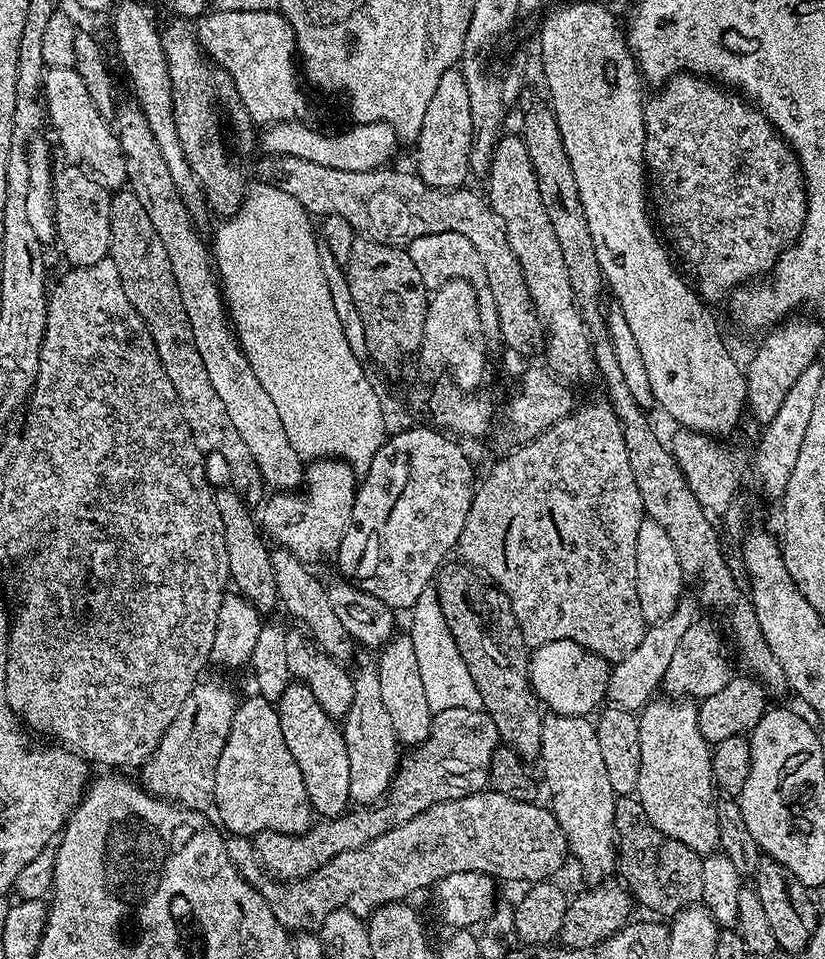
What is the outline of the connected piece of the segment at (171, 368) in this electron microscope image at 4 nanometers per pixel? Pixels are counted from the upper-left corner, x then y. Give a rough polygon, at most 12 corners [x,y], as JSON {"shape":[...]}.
{"shape":[[130,188],[109,259],[201,455],[250,506],[266,485],[195,345],[166,246]]}

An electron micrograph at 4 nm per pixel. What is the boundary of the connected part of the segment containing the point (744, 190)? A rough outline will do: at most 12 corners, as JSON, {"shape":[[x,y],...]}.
{"shape":[[699,74],[643,101],[650,204],[701,300],[771,273],[793,148]]}

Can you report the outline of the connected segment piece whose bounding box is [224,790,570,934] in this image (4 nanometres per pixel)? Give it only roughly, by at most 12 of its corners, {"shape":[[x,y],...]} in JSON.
{"shape":[[438,802],[304,880],[251,839],[226,858],[292,934],[367,918],[450,874],[544,882],[569,859],[551,807]]}

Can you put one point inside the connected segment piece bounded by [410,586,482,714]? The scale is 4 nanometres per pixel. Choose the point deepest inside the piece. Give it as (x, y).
(448, 685)

